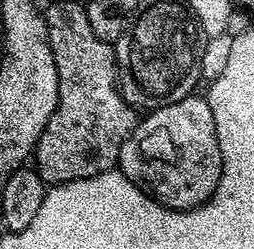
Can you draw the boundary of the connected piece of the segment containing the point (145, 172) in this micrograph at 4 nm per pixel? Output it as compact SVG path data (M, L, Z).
M192 95L150 110L127 136L118 168L167 209L196 209L214 195L221 179L221 147L206 96Z

